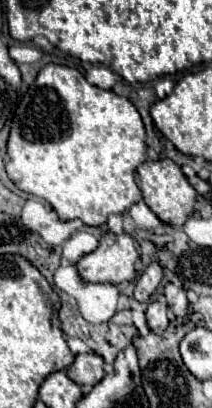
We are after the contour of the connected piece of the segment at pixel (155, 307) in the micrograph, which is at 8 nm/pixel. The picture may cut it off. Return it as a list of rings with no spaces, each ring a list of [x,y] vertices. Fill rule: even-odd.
[[[151,302],[147,306],[147,324],[151,328],[151,332],[155,334],[163,334],[167,324],[169,324],[169,318],[167,318],[167,306],[161,304],[161,302]]]

